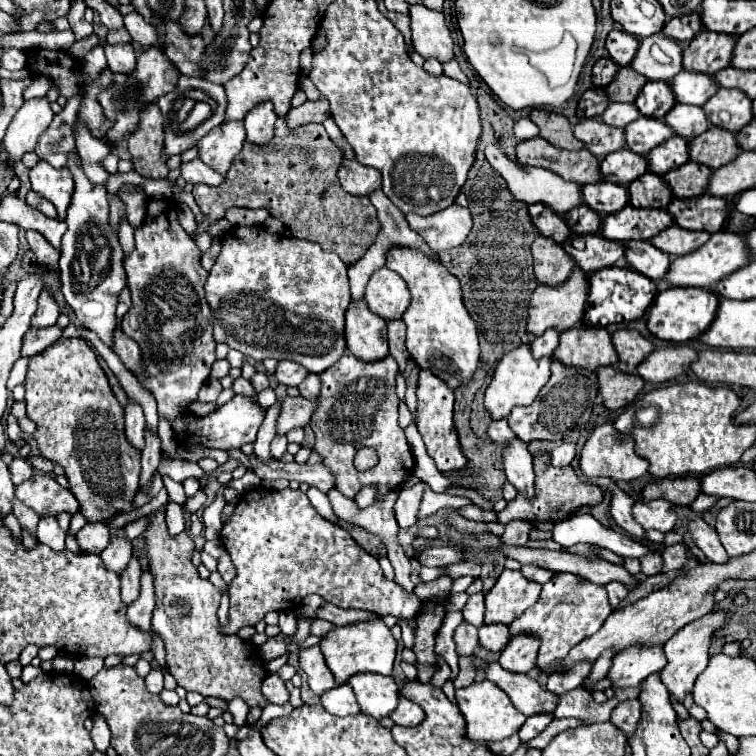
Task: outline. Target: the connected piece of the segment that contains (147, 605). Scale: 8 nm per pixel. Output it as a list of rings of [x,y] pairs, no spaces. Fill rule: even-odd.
[[[149,569],[143,571],[141,575],[141,591],[139,597],[129,605],[127,609],[127,619],[139,627],[139,629],[149,629],[151,627],[151,613],[155,607],[155,587],[153,587],[153,573]]]

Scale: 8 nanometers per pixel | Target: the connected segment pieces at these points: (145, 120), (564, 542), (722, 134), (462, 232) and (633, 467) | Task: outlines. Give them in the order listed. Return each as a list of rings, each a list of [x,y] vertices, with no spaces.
[[[147,105],[141,111],[139,129],[129,135],[129,153],[135,171],[143,177],[165,179],[169,167],[163,157],[163,119],[157,105]]]
[[[571,515],[569,519],[557,521],[553,529],[553,541],[561,547],[573,547],[577,543],[589,543],[603,549],[609,549],[621,557],[643,557],[651,549],[639,541],[605,527],[593,515]]]
[[[709,127],[703,135],[689,143],[689,159],[707,165],[713,171],[733,161],[739,151],[741,149],[735,143],[735,133],[721,127]]]
[[[451,205],[437,215],[407,215],[407,223],[417,235],[425,239],[425,243],[437,253],[443,249],[459,247],[467,233],[471,231],[471,213],[467,207]]]
[[[605,423],[595,427],[591,437],[585,441],[579,457],[579,467],[585,477],[609,477],[615,483],[619,483],[619,481],[633,481],[643,477],[647,473],[649,463],[645,463],[645,459],[635,455],[633,439],[619,435],[611,423]]]

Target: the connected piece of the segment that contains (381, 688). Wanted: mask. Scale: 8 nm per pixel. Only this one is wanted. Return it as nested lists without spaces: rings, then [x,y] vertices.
[[[361,673],[353,675],[353,679],[349,679],[349,685],[355,691],[355,697],[361,705],[361,713],[371,715],[379,721],[383,717],[389,717],[391,711],[395,711],[399,691],[397,683],[391,677]]]

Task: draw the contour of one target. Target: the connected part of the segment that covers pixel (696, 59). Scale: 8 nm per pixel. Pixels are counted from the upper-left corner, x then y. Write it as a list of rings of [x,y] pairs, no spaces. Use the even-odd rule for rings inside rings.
[[[699,31],[683,49],[683,69],[715,75],[717,71],[729,67],[735,41],[735,37],[725,33]]]

